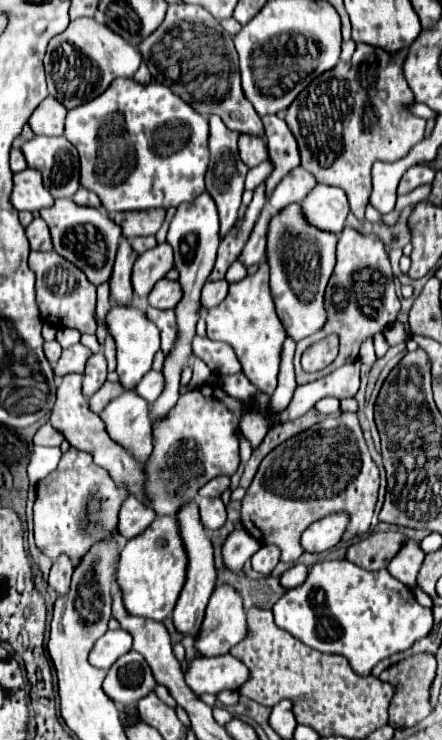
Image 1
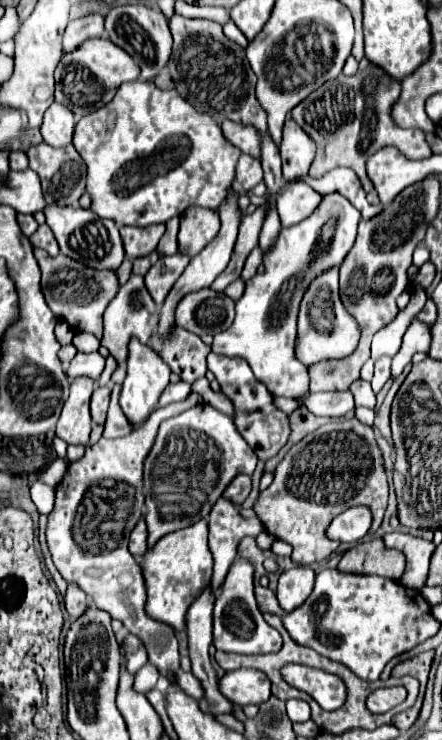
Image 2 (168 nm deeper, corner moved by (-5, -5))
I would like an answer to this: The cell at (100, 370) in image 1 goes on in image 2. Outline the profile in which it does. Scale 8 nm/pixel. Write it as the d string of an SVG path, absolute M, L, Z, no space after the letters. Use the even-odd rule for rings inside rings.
M98 386L92 394L92 400L90 400L90 410L92 410L94 422L104 424L108 402L110 402L110 386Z

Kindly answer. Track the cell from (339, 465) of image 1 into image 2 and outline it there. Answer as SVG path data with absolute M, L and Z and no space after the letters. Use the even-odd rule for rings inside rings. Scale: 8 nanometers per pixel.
M344 418L320 426L288 450L274 470L272 484L258 496L254 512L268 534L294 548L292 560L308 566L334 552L334 542L324 534L334 516L350 506L368 506L372 510L370 534L374 534L382 524L386 500L388 480L374 430L356 418Z

